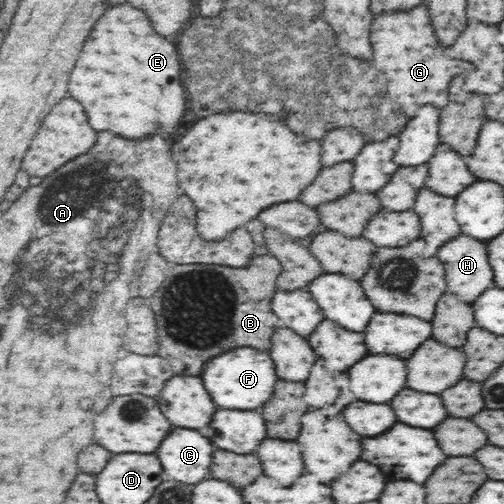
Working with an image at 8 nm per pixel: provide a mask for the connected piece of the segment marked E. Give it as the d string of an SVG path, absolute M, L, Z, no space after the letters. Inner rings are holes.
M120 4L96 22L70 72L68 90L86 108L94 130L110 130L128 140L144 140L156 134L176 134L176 126L186 112L180 76L182 66L176 46L154 32L144 10Z

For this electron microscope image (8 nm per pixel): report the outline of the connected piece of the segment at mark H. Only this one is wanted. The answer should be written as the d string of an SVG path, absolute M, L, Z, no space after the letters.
M458 236L442 250L438 258L446 270L448 292L458 294L464 302L474 302L484 290L494 286L494 270L488 264L486 246L470 236Z

